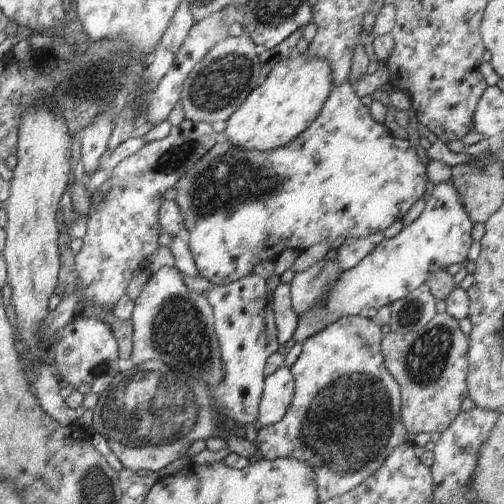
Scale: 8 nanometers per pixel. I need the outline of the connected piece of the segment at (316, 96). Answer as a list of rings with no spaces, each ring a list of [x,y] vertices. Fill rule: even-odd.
[[[300,53],[295,59],[282,59],[276,63],[267,74],[264,82],[255,88],[246,100],[236,109],[234,114],[227,118],[227,127],[224,131],[230,144],[244,150],[256,150],[256,152],[268,152],[274,148],[280,148],[294,140],[301,132],[312,124],[320,114],[329,94],[333,90],[332,70],[326,60],[320,60],[318,56]]]

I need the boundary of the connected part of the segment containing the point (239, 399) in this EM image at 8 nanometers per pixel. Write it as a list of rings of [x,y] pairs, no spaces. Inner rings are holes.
[[[252,273],[230,284],[214,285],[203,294],[214,312],[214,328],[224,364],[224,380],[212,390],[212,399],[216,400],[219,413],[239,426],[257,424],[266,360],[279,347],[277,328],[272,322],[272,293],[266,281]]]

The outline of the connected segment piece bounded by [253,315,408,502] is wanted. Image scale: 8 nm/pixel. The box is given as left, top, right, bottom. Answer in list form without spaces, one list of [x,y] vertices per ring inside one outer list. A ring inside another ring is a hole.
[[[362,315],[342,317],[333,321],[323,331],[317,332],[314,336],[308,338],[302,343],[302,352],[296,359],[294,366],[291,366],[292,376],[294,376],[294,398],[290,403],[290,408],[286,412],[286,416],[276,424],[260,427],[257,439],[254,441],[253,446],[257,449],[258,455],[268,461],[280,458],[293,458],[300,460],[302,464],[308,464],[314,470],[314,476],[317,486],[317,496],[319,502],[330,500],[336,496],[342,496],[346,492],[350,492],[352,488],[356,488],[358,484],[362,484],[368,476],[372,476],[378,468],[384,466],[384,460],[388,458],[388,454],[394,448],[398,448],[400,444],[407,441],[407,430],[402,424],[401,417],[401,394],[399,391],[399,384],[394,380],[390,371],[386,368],[383,354],[381,353],[382,330],[372,319],[363,317]]]

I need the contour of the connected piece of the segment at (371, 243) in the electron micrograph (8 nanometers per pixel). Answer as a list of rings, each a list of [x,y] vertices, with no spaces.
[[[372,233],[364,238],[346,239],[336,250],[336,264],[342,268],[342,272],[356,266],[373,248],[376,248],[382,240],[384,233]]]

